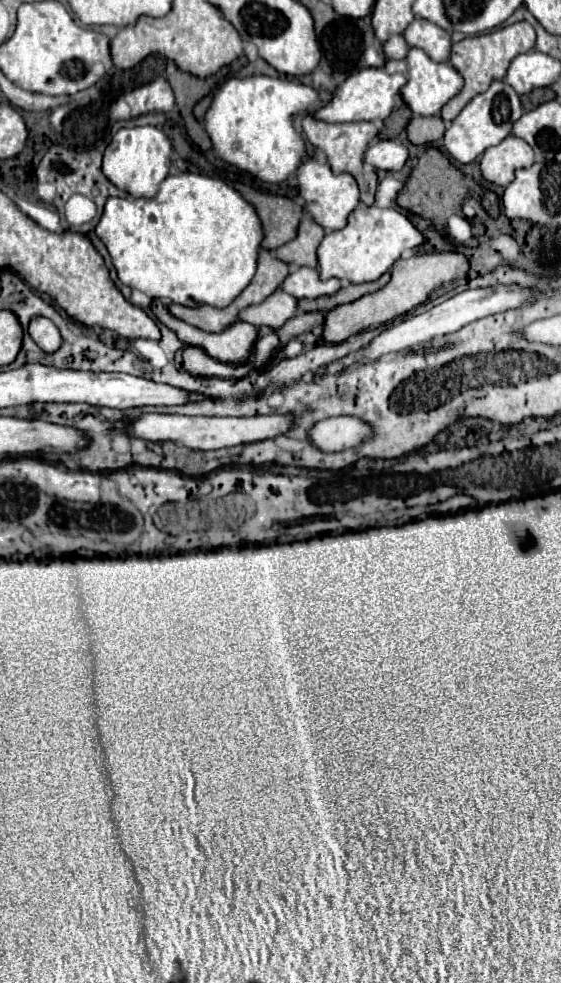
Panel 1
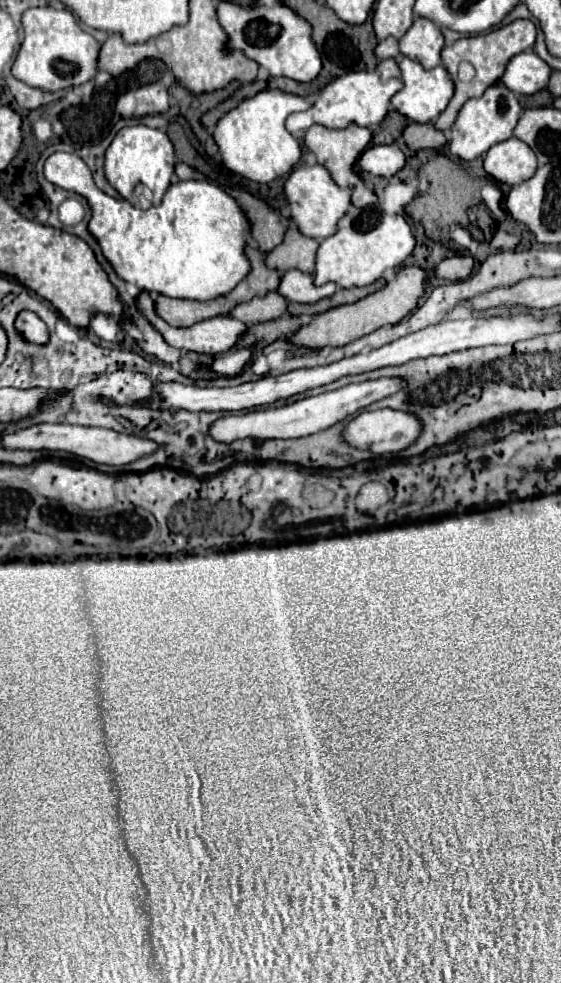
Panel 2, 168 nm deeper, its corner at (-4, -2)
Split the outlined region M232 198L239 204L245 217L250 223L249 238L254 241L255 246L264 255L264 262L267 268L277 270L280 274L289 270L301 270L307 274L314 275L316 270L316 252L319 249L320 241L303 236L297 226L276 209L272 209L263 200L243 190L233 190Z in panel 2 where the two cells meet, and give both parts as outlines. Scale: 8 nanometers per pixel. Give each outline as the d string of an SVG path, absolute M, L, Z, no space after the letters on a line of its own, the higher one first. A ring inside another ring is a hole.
M233 190L232 198L239 204L250 223L249 238L266 256L273 248L283 242L285 232L291 223L276 209L272 209L263 200L243 190Z
M291 222L283 242L264 257L265 265L267 268L279 271L280 274L297 269L314 275L319 244L320 241L303 236L297 226Z

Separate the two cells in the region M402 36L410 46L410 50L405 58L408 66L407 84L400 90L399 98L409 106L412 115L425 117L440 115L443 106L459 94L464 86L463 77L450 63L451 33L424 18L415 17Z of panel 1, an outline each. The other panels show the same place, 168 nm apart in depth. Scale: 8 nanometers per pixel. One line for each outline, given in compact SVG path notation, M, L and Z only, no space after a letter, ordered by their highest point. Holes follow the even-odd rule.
M415 17L403 35L410 47L419 48L435 62L448 62L451 56L451 33L433 22Z
M410 47L405 60L408 66L407 84L400 90L399 98L409 106L412 115L425 117L440 115L443 106L462 90L464 86L463 77L451 65L450 61L435 62L429 58L425 51L416 47Z

